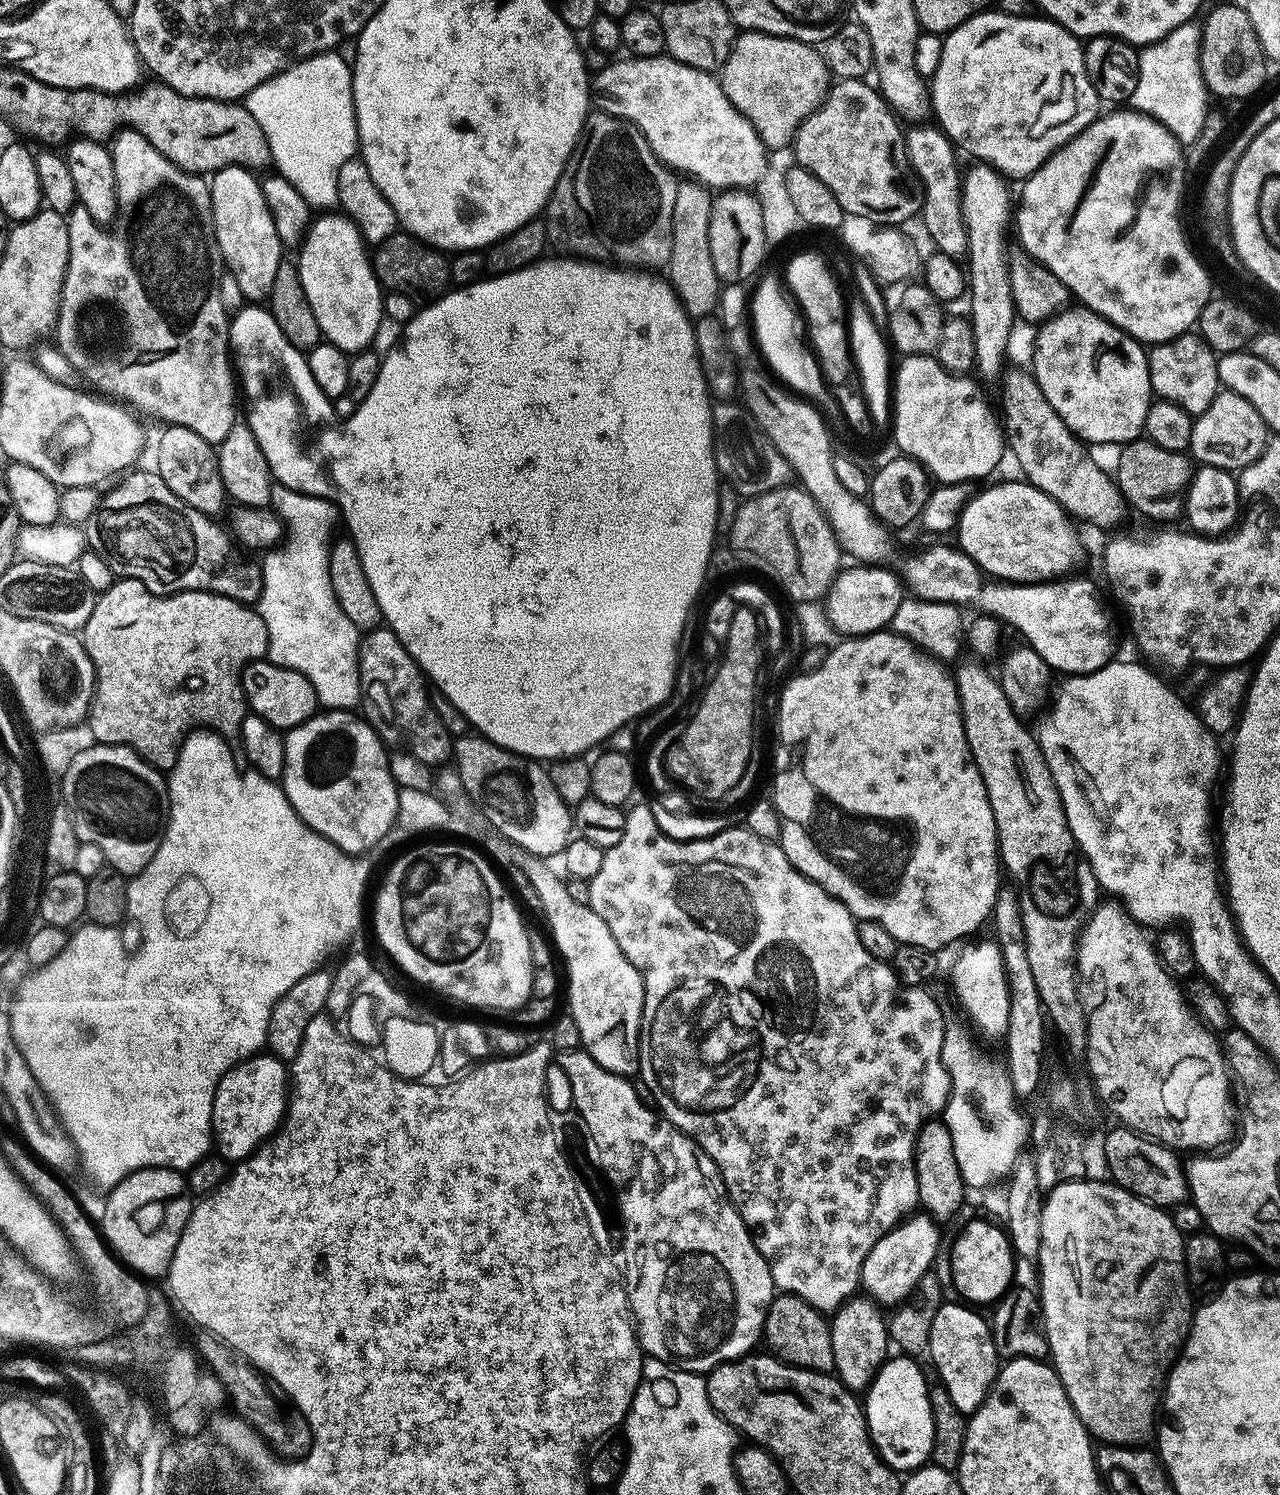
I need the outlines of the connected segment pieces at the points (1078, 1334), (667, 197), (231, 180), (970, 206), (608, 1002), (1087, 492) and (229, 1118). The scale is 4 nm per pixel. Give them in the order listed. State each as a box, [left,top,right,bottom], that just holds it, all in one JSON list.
[[1034,1179,1194,1446],[546,110,677,270],[210,164,286,301],[960,162,1018,381],[527,864,644,1077],[1002,371,1126,528],[212,1054,290,1162]]

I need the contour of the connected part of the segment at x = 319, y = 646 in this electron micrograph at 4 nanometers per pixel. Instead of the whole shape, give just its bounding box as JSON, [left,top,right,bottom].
[258,483,362,710]

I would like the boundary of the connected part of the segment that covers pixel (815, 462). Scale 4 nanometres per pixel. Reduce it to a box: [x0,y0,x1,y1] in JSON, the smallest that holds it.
[738,368,892,562]

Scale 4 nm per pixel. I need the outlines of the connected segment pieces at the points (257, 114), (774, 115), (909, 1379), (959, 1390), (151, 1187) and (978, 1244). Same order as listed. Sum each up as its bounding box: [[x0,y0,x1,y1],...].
[[242,50,360,210],[718,30,830,150],[862,1355,934,1474],[927,1302,998,1414],[99,1168,194,1277],[952,1218,1017,1306]]

